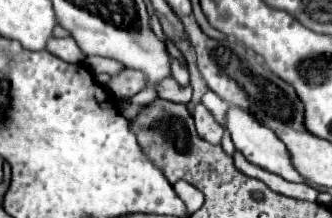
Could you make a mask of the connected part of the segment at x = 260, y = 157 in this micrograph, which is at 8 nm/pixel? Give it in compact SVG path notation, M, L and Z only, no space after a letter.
M229 107L227 115L225 115L225 129L231 135L235 149L241 151L247 157L247 161L251 161L253 165L259 165L259 167L263 167L275 175L281 175L287 181L307 183L307 179L303 179L303 175L299 175L299 171L295 171L295 165L291 163L291 155L289 155L285 143L269 127L261 125L251 113L243 111L241 107Z

